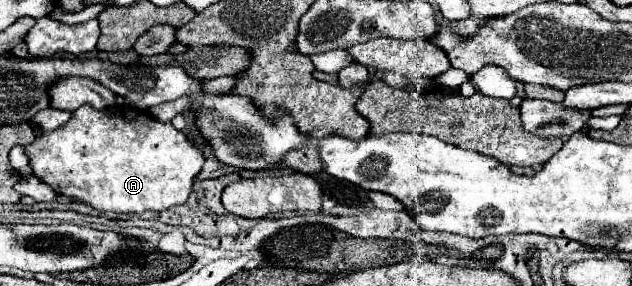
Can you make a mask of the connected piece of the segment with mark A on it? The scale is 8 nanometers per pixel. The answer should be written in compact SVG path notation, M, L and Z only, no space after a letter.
M84 105L76 109L70 121L42 137L36 137L34 143L26 147L34 175L48 183L56 193L76 197L82 203L92 205L98 211L118 211L118 213L142 213L142 211L164 211L174 205L186 203L194 177L204 165L204 155L188 143L186 135L178 131L172 123L160 123L146 111L116 105L110 109L94 109Z

